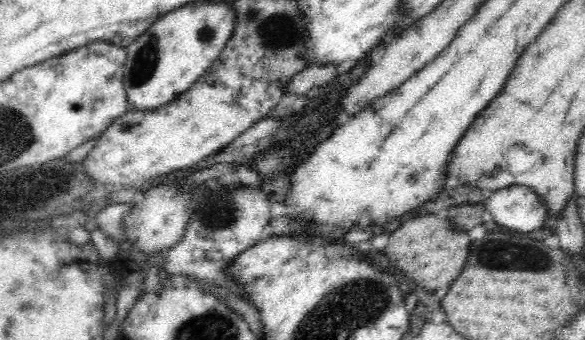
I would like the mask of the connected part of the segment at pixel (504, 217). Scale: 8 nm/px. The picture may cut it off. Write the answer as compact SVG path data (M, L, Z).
M524 185L496 190L485 202L495 223L514 233L535 231L549 218L546 203Z

